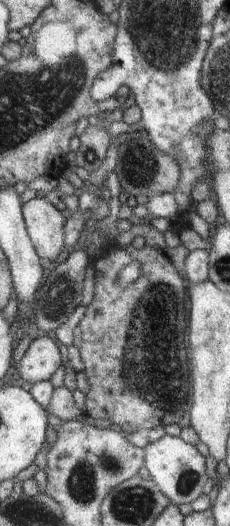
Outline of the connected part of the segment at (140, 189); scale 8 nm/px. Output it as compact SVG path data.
M146 135L130 139L117 146L116 168L118 180L129 195L156 196L156 194L172 193L180 180L180 167L176 160L162 150L158 150Z

